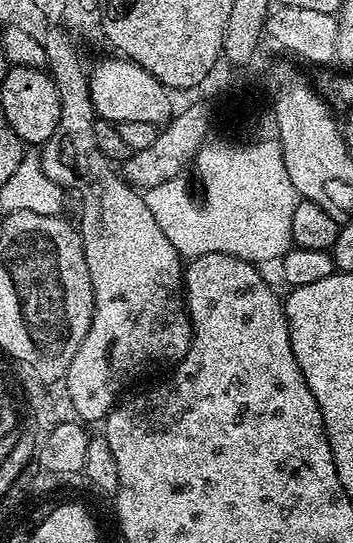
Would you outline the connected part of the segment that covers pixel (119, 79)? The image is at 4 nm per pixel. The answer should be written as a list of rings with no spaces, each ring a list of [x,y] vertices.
[[[114,59],[118,60],[102,60],[95,68],[89,69],[90,93],[95,113],[102,118],[113,118],[118,124],[152,122],[159,126],[165,125],[172,116],[171,93],[168,89],[134,60]]]

